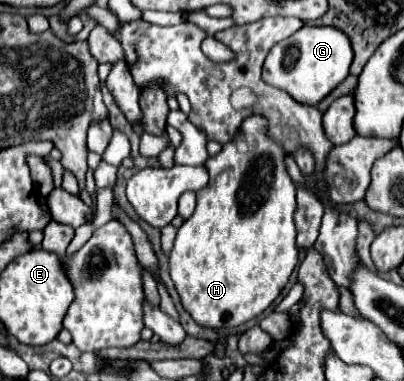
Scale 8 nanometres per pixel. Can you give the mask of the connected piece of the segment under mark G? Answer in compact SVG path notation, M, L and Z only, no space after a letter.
M302 27L292 37L274 45L266 57L262 79L286 91L298 103L318 105L336 85L348 77L352 63L352 47L348 37L332 27Z

